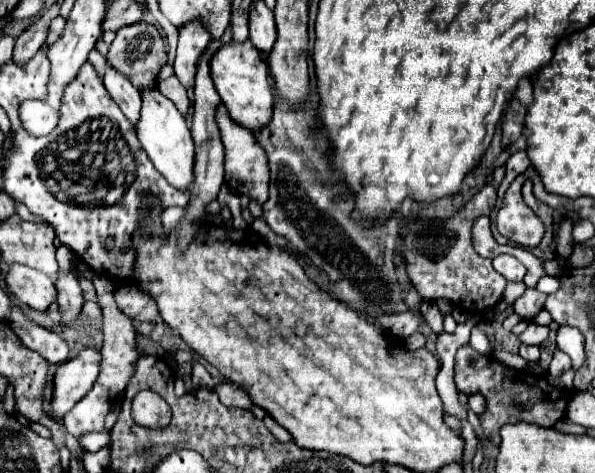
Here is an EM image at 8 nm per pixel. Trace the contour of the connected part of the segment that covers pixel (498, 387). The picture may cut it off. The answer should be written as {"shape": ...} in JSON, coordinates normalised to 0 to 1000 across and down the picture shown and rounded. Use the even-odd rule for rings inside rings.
{"shape":[[[790,727],[770,736],[766,744],[766,774],[763,774],[763,808],[773,829],[790,833],[810,833],[817,841],[817,867],[807,875],[807,896],[813,905],[813,922],[837,943],[840,939],[840,905],[847,896],[861,892],[894,892],[904,901],[928,905],[934,892],[951,884],[951,863],[958,841],[965,837],[965,825],[948,825],[928,816],[914,795],[891,791],[884,782],[864,782],[827,753],[803,748]],[[867,854],[881,854],[881,863],[871,863]]]}

